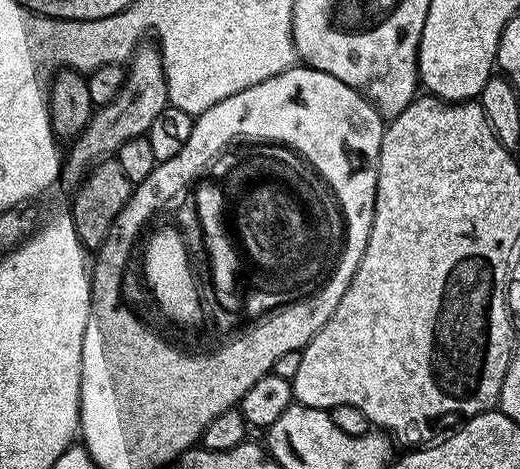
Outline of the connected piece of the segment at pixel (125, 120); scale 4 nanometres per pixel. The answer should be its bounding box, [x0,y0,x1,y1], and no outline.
[59,46,169,190]

